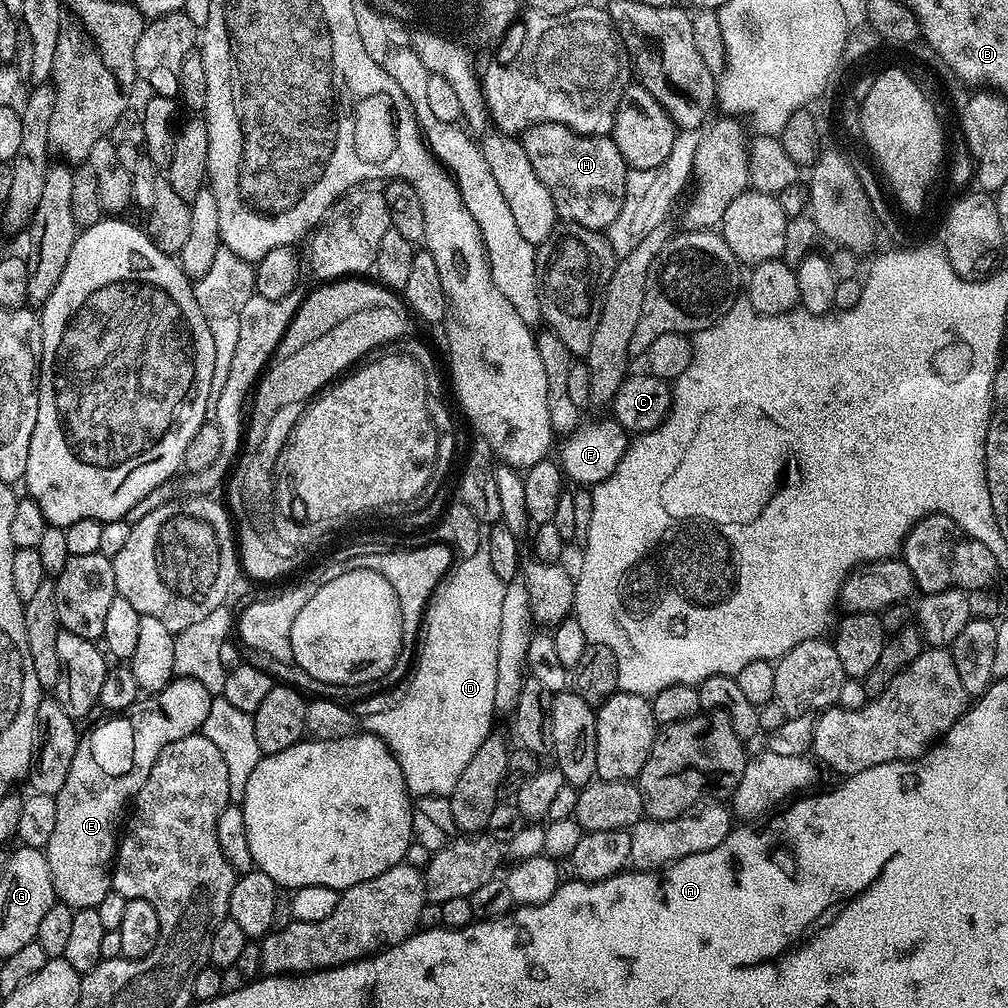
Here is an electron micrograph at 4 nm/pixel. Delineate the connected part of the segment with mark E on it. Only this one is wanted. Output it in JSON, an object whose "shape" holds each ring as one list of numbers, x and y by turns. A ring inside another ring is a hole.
{"shape":[[176,676,160,692,155,693,154,698,141,699,127,712,104,718,108,720,102,721,93,732,80,736,74,762,70,762,70,774,66,774,66,782,55,797,58,819,46,849,50,878,53,879,53,888,59,903,68,904,73,910,96,908,102,898,106,898,106,894,112,891,112,870,118,847,118,833,130,805,135,801,138,790,146,786,146,778,150,778,150,770,154,770,154,762,160,751,170,742,178,742,178,738,194,736,201,731,213,697,214,693,206,690,202,682]]}

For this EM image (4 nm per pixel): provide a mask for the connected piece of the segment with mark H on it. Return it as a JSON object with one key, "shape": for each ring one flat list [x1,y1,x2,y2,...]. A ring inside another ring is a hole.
{"shape":[[542,122,524,129,522,143,526,158,530,158,530,166,534,166,534,174,538,174,538,178,542,178,542,186,550,190,550,198,554,198,556,214,561,221,586,226,595,232,604,232,611,226,626,198,626,180,630,171,622,154,618,154,618,146,612,141,611,135,584,136,564,124]]}

